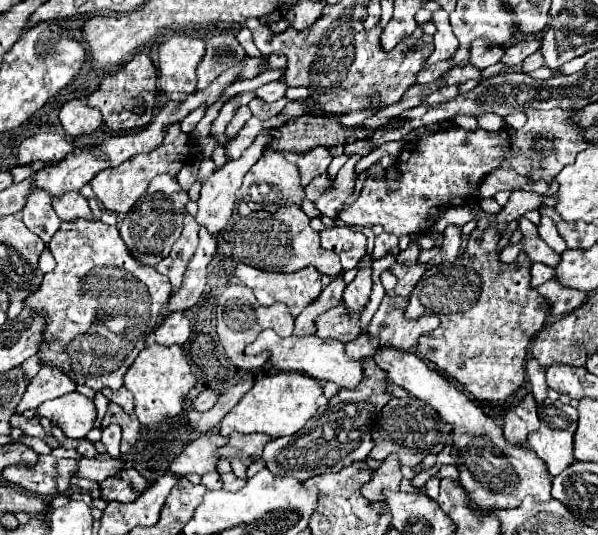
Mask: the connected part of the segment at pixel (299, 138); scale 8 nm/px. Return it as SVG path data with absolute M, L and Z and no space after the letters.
M303 115L289 119L281 129L273 131L271 149L307 153L313 147L325 145L347 145L357 139L369 139L375 129L367 127L345 127L333 115Z

